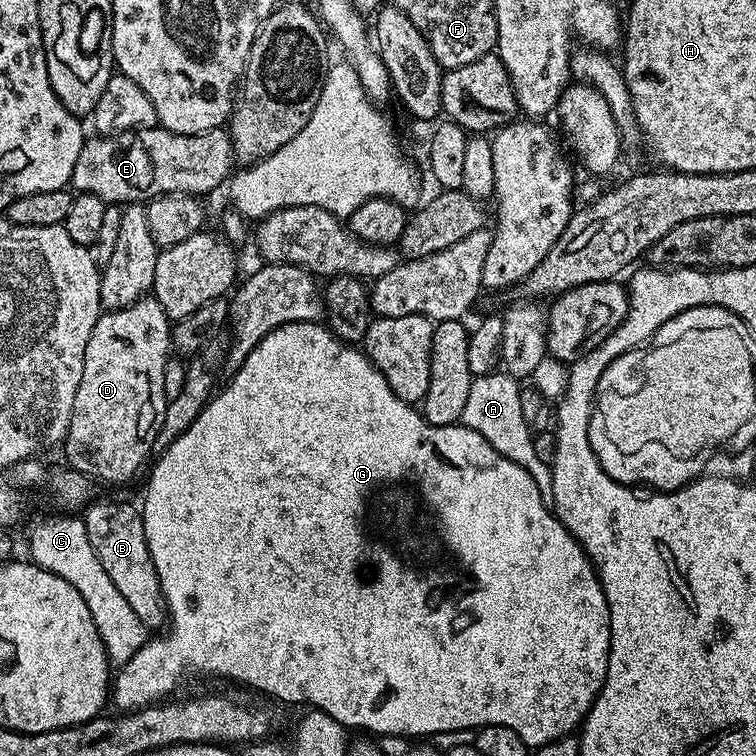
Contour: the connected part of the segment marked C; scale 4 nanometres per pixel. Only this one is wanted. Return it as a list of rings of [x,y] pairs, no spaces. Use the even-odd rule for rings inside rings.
[[[76,514],[56,515],[60,516],[48,516],[33,526],[32,533],[28,536],[31,563],[50,570],[50,574],[58,574],[58,578],[66,578],[66,582],[70,582],[70,586],[74,586],[74,590],[82,594],[91,616],[94,617],[94,626],[98,626],[109,665],[123,666],[148,641],[150,630],[144,625],[142,618],[134,614],[130,602],[122,598],[118,586],[114,586],[110,574],[106,574],[106,569],[102,567],[102,562],[98,562],[98,554],[94,554],[94,546],[90,546],[83,519]]]

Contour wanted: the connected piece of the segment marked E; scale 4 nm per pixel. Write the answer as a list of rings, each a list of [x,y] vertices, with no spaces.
[[[157,126],[138,128],[130,132],[117,132],[115,136],[96,134],[93,137],[93,140],[92,137],[85,139],[82,154],[78,154],[71,187],[77,193],[94,194],[109,206],[144,204],[156,196],[165,196],[171,192],[193,194],[212,192],[220,183],[223,185],[234,172],[232,138],[223,127],[202,134],[174,134],[170,130]]]

